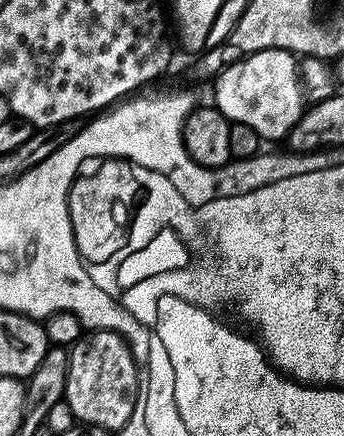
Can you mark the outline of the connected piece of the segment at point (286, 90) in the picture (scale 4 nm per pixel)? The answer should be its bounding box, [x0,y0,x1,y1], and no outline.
[213,48,305,141]

